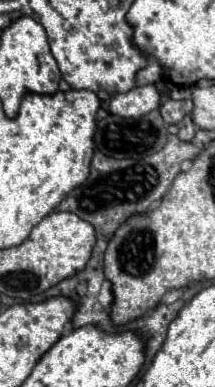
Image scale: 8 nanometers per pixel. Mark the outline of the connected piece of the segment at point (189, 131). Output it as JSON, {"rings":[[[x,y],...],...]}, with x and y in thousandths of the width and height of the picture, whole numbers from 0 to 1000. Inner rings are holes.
{"rings":[[[870,297],[833,323],[833,344],[823,344],[823,354],[842,359],[842,364],[888,364],[898,354],[907,354],[907,323],[898,323],[898,313],[888,313],[888,302]]]}

